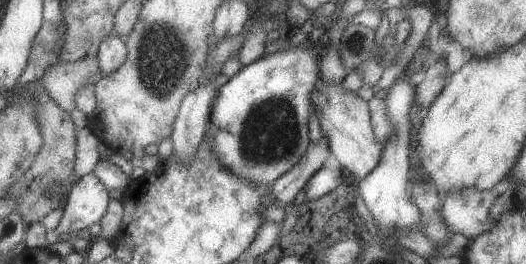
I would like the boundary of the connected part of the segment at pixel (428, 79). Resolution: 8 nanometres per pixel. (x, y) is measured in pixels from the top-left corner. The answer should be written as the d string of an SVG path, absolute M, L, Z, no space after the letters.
M438 58L437 62L433 62L427 69L423 71L424 80L416 85L415 103L419 107L431 107L435 103L435 99L439 97L439 93L447 87L448 78L451 77L447 70L445 59Z

